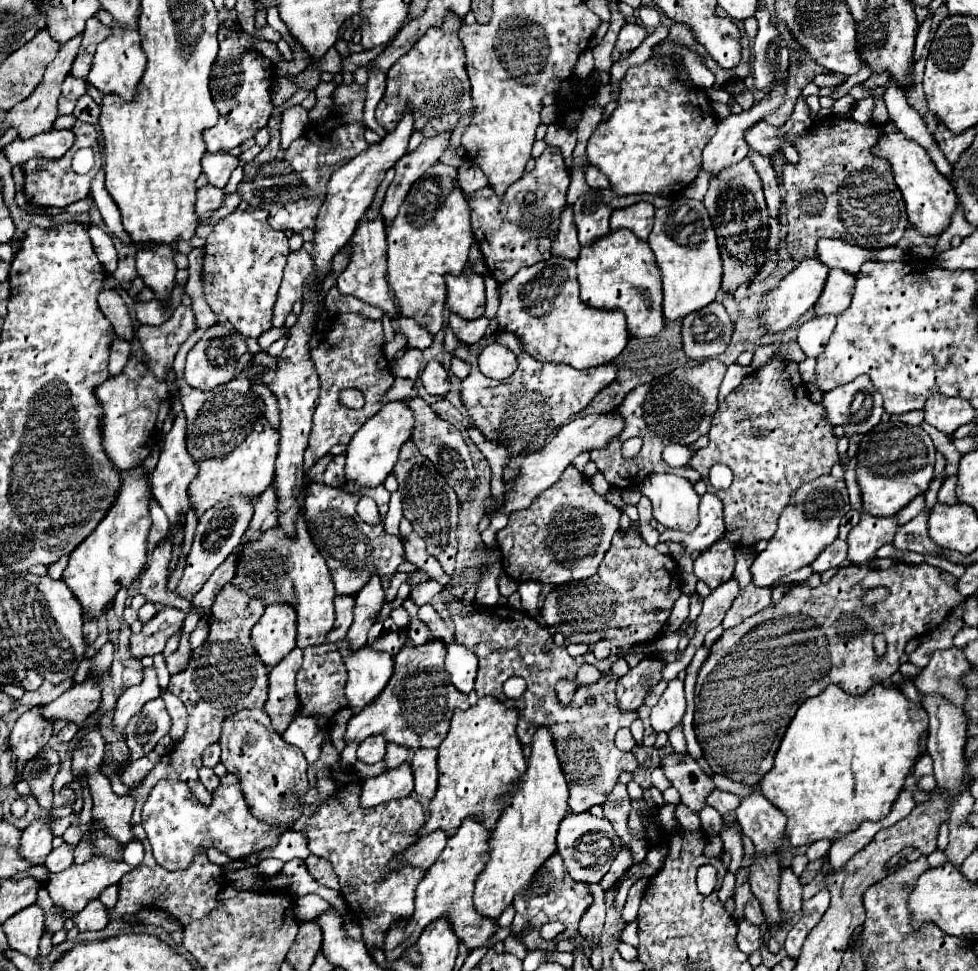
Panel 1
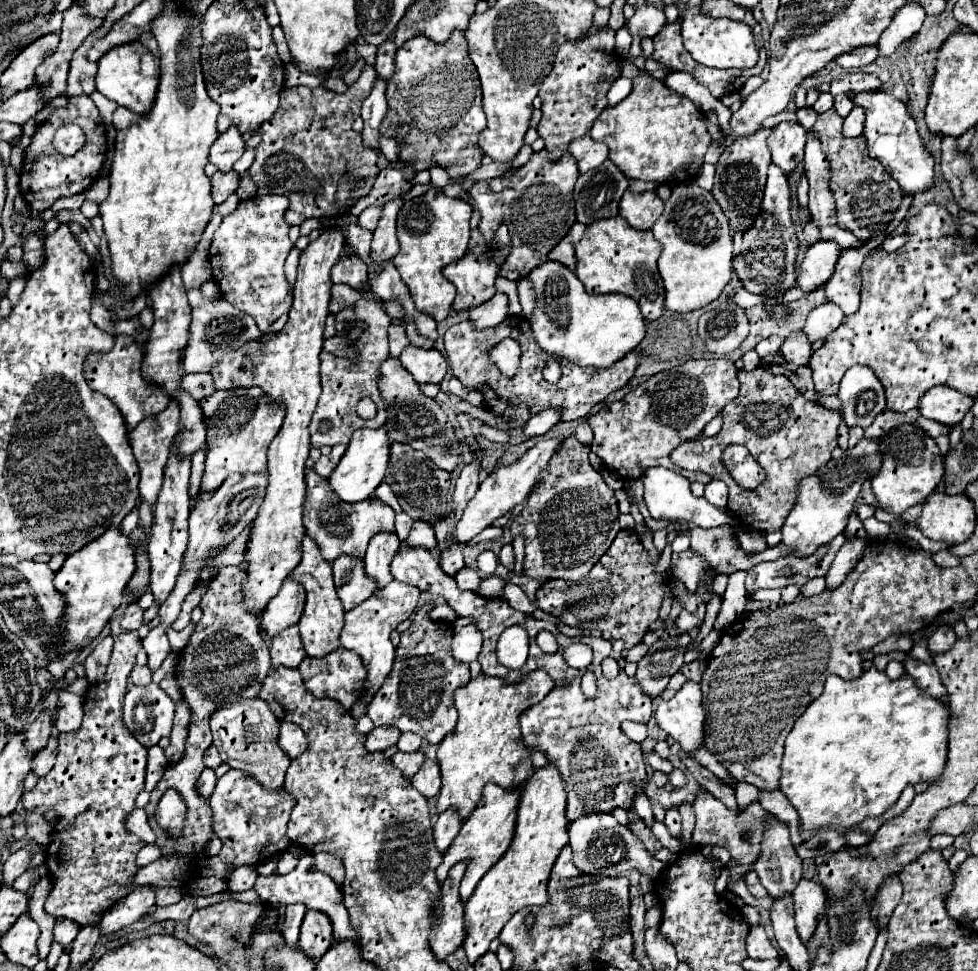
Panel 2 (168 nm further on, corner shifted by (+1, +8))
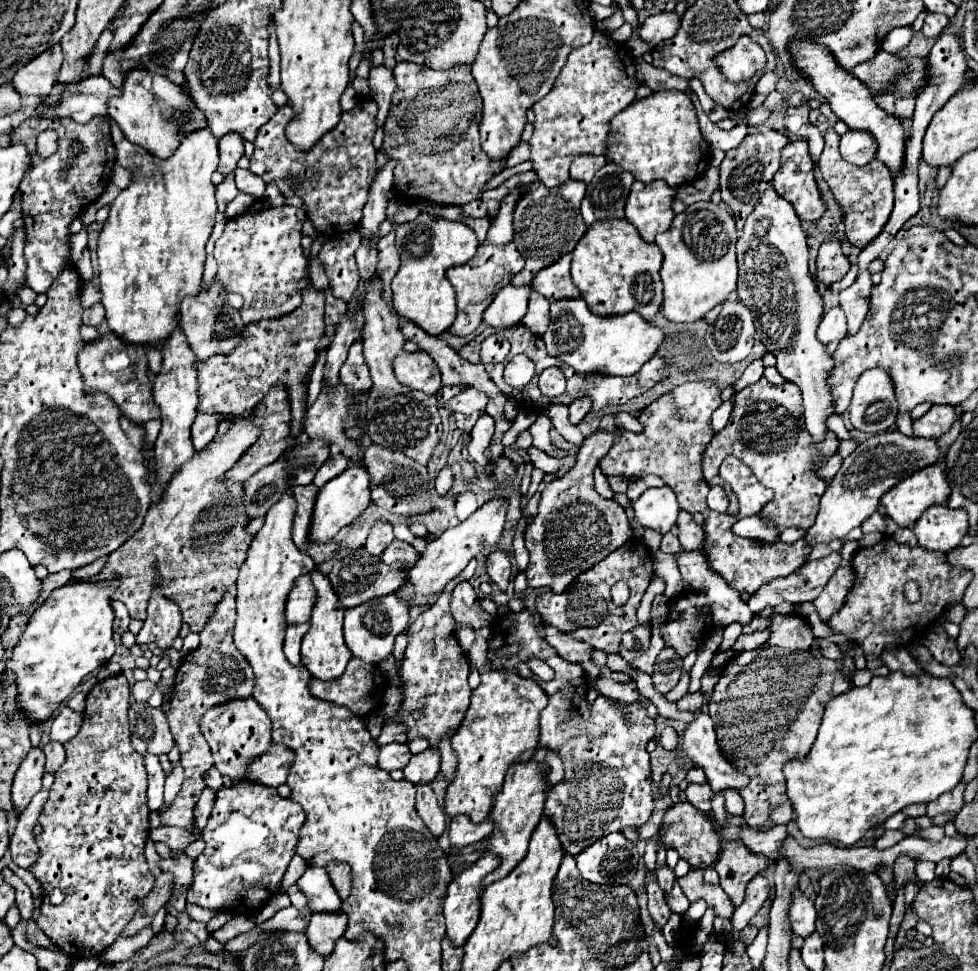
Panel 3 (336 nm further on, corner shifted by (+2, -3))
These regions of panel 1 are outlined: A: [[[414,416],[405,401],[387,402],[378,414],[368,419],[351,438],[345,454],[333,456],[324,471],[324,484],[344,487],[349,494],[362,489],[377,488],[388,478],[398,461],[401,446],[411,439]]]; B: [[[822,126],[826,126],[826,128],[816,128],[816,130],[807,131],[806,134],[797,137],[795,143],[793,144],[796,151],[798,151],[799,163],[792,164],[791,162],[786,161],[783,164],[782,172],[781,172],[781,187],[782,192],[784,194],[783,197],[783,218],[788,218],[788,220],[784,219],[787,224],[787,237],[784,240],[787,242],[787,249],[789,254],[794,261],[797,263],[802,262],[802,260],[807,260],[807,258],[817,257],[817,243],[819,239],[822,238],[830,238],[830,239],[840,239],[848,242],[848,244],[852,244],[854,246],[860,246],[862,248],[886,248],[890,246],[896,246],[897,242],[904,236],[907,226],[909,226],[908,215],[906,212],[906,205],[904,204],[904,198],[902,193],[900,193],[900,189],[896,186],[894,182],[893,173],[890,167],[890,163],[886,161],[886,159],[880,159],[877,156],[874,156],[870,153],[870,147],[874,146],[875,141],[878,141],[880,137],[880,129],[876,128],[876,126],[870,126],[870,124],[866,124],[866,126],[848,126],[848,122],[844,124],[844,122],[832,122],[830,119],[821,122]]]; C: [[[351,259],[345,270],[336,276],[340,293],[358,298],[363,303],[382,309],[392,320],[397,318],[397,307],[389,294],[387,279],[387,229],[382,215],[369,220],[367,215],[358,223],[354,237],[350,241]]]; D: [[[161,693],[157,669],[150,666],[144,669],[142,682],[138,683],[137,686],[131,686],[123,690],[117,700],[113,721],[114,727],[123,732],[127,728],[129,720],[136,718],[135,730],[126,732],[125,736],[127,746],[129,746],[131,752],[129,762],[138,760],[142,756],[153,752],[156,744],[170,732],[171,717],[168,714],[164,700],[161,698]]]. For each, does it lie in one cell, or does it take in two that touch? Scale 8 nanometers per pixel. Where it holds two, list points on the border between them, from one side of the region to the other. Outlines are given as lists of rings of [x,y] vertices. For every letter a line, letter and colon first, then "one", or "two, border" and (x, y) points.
A: two, border (345, 454), (343, 470), (342, 485)
B: one
C: one
D: two, border (160, 697), (148, 701), (135, 716)

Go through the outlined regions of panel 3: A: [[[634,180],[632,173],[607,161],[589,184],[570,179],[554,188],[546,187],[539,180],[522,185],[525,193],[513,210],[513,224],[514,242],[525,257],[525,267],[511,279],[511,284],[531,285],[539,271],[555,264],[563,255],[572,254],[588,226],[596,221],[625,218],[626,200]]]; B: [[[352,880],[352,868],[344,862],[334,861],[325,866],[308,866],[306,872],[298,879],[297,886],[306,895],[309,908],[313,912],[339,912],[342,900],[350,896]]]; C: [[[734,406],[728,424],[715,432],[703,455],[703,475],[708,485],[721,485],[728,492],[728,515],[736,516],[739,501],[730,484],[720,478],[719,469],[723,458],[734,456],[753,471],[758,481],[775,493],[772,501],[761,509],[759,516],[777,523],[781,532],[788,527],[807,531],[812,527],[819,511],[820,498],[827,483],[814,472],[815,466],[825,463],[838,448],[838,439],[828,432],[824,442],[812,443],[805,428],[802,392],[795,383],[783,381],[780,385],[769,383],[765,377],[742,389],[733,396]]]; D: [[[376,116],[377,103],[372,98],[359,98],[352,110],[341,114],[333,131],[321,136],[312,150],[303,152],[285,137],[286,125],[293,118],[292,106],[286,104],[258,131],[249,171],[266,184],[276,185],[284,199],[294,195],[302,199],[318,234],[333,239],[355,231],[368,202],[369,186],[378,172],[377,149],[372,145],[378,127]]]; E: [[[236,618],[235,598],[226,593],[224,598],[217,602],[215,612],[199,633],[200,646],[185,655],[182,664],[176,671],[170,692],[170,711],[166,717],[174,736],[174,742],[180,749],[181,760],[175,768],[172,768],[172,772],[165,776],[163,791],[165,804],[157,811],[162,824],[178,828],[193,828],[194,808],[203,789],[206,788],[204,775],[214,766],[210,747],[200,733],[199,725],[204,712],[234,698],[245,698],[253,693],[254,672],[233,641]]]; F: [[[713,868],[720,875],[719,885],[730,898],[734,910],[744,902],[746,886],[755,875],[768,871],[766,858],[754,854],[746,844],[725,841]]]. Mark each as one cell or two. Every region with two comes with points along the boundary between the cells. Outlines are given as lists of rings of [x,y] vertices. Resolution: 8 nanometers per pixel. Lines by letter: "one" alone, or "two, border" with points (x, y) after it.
A: two, border (587, 184), (579, 208), (580, 216), (587, 226)
B: two, border (325, 866), (331, 884), (342, 899)
C: one
D: one
E: two, border (180, 763), (182, 767), (182, 783), (175, 798), (170, 803), (165, 804)
F: one

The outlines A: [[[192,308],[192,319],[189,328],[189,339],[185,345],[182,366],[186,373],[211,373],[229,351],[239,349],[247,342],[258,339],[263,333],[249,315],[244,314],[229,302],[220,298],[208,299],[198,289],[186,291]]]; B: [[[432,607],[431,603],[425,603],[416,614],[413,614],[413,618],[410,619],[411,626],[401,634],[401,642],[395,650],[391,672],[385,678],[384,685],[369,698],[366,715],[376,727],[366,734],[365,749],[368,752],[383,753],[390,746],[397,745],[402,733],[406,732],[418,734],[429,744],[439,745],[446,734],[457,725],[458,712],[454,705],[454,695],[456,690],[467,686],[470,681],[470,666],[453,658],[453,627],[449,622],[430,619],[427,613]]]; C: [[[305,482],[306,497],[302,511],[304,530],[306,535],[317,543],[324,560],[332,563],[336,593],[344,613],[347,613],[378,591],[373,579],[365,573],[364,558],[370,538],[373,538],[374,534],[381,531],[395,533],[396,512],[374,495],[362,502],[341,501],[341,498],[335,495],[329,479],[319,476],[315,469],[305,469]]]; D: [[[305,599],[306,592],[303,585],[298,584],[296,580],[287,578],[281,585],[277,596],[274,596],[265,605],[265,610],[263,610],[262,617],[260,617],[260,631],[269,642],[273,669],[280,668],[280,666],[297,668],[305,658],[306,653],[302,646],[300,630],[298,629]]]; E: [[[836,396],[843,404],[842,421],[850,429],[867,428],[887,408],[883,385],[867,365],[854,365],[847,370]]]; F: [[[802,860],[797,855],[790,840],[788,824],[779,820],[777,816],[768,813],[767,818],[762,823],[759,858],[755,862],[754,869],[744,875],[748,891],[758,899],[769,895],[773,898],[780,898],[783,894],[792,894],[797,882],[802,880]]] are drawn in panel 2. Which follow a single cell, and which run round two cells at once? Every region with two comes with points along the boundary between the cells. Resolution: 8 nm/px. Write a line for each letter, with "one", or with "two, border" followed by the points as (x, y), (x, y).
A: one
B: two, border (376, 726), (383, 724), (394, 725), (401, 733)
C: two, border (363, 559), (342, 553), (332, 563)
D: two, border (297, 625), (290, 625), (269, 642)
E: one
F: two, border (754, 869), (760, 883), (770, 894)

